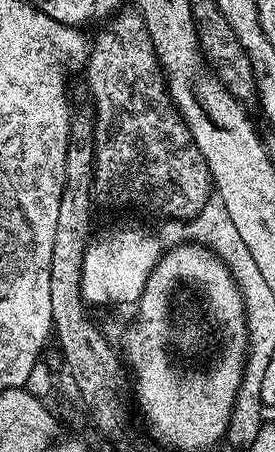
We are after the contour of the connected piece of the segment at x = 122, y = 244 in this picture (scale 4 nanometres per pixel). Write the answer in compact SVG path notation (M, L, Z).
M121 227L118 231L94 234L85 246L81 298L86 304L105 307L108 303L133 303L140 300L147 285L147 277L155 269L163 254L163 246L149 231L137 227Z

